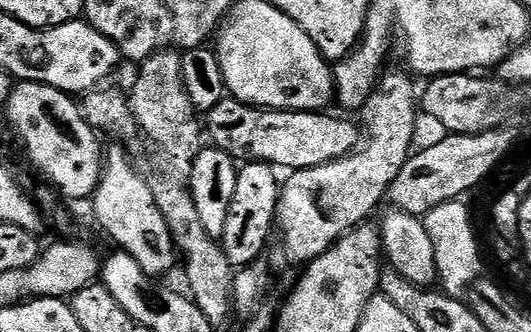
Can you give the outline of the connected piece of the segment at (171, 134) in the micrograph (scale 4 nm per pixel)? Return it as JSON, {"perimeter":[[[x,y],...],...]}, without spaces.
{"perimeter":[[[178,50],[154,51],[138,64],[135,84],[129,90],[131,112],[138,130],[155,146],[155,151],[171,167],[190,168],[201,149],[201,119],[185,93],[181,77],[181,55]]]}

